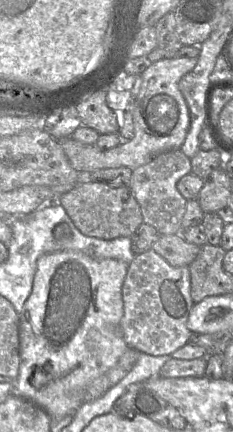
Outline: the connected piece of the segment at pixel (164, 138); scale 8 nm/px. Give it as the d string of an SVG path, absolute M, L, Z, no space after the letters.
M198 58L161 59L152 63L141 74L142 84L134 101L133 138L114 148L101 150L96 144L84 144L72 137L56 139L62 147L71 167L78 172L128 167L134 170L150 162L160 153L180 149L190 125L187 103L179 89L180 79L194 69Z

